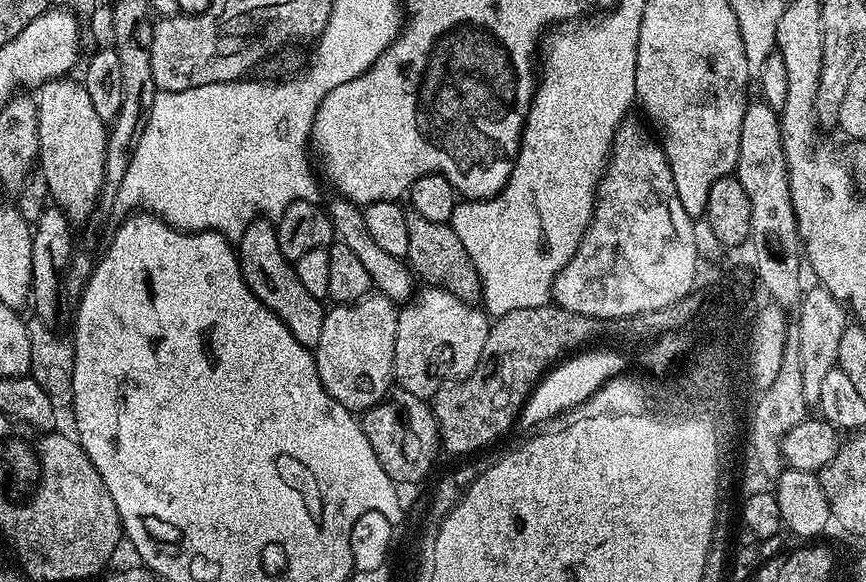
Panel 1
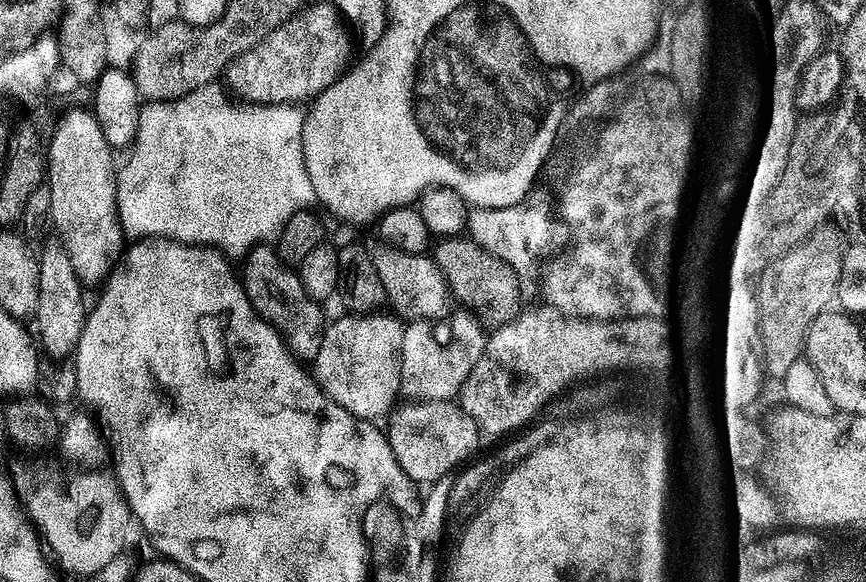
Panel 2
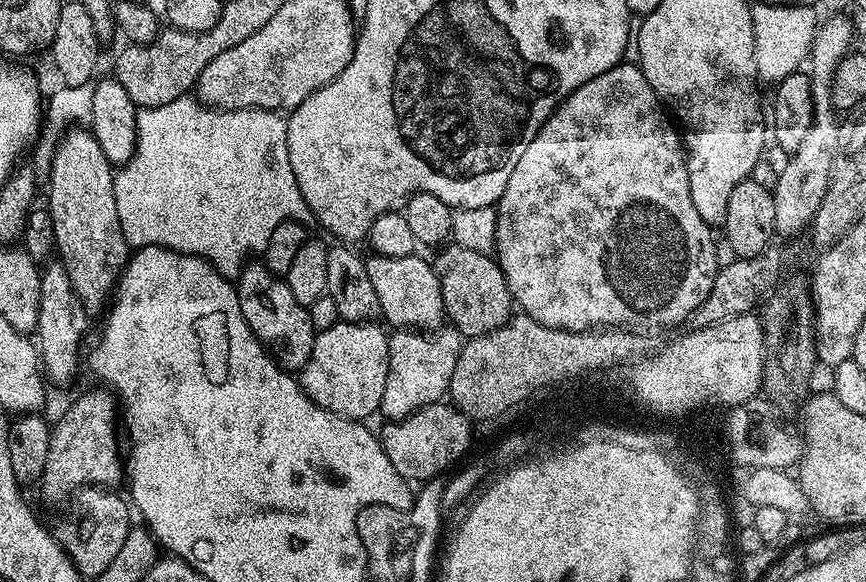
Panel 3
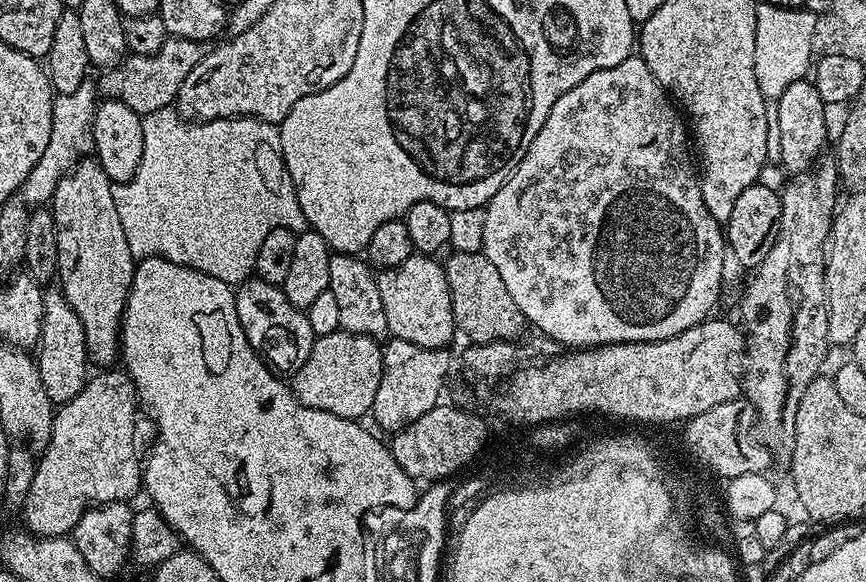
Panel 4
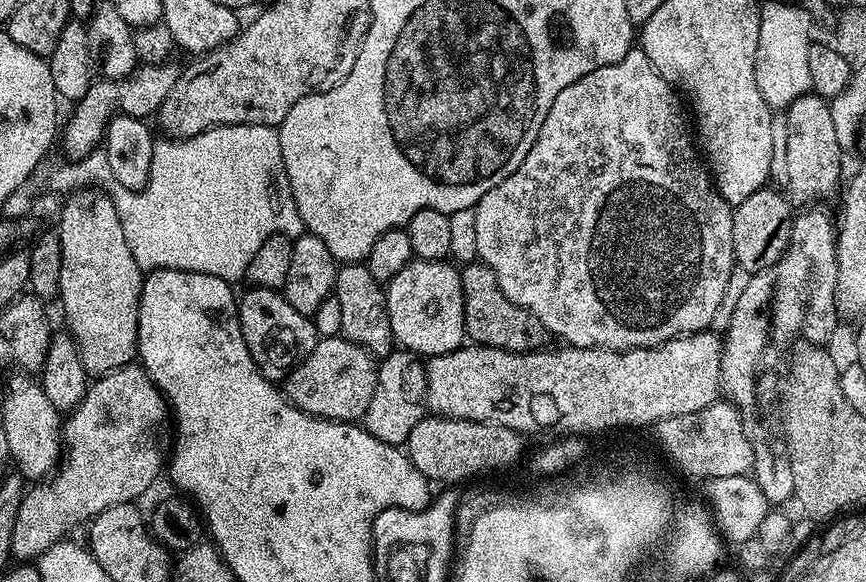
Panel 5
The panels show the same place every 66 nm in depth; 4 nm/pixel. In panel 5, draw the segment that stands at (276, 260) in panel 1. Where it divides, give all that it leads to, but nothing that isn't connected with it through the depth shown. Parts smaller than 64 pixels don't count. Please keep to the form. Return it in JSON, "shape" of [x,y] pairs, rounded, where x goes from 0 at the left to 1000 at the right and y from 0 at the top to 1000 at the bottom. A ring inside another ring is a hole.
{"shape":[[[288,493],[283,509],[275,515],[277,565],[279,581],[293,615],[293,622],[311,649],[327,648],[348,625],[363,601],[367,572],[365,558],[355,543],[350,543],[328,510],[327,500],[318,495]]]}

